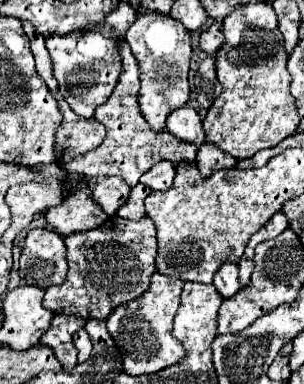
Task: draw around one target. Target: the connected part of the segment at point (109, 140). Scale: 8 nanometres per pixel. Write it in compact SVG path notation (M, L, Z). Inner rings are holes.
M126 39L118 41L118 51L122 57L122 73L118 79L118 85L114 89L114 93L110 95L110 99L100 105L94 113L94 119L98 119L104 127L106 127L106 137L102 141L102 145L98 145L98 149L80 155L78 159L64 163L62 167L68 173L82 173L82 175L118 175L122 177L130 187L134 187L140 179L140 175L150 169L150 165L154 165L156 161L160 161L162 157L168 157L174 165L178 161L192 161L198 153L198 147L190 141L182 141L178 137L174 137L170 131L154 131L148 121L144 119L142 111L140 111L140 103L138 103L138 89L140 89L140 65L136 61L136 57L130 51L130 45L126 43Z

